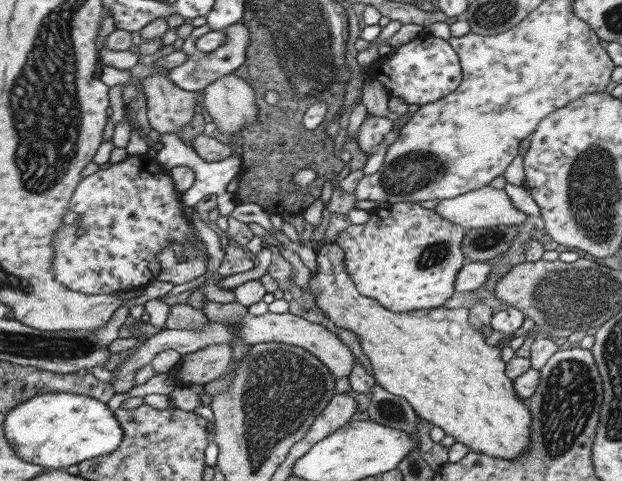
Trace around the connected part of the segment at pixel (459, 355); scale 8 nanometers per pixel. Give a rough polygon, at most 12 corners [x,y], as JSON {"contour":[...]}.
{"contour":[[326,242],[315,304],[374,380],[469,452],[515,460],[531,414],[467,308],[389,311]]}

